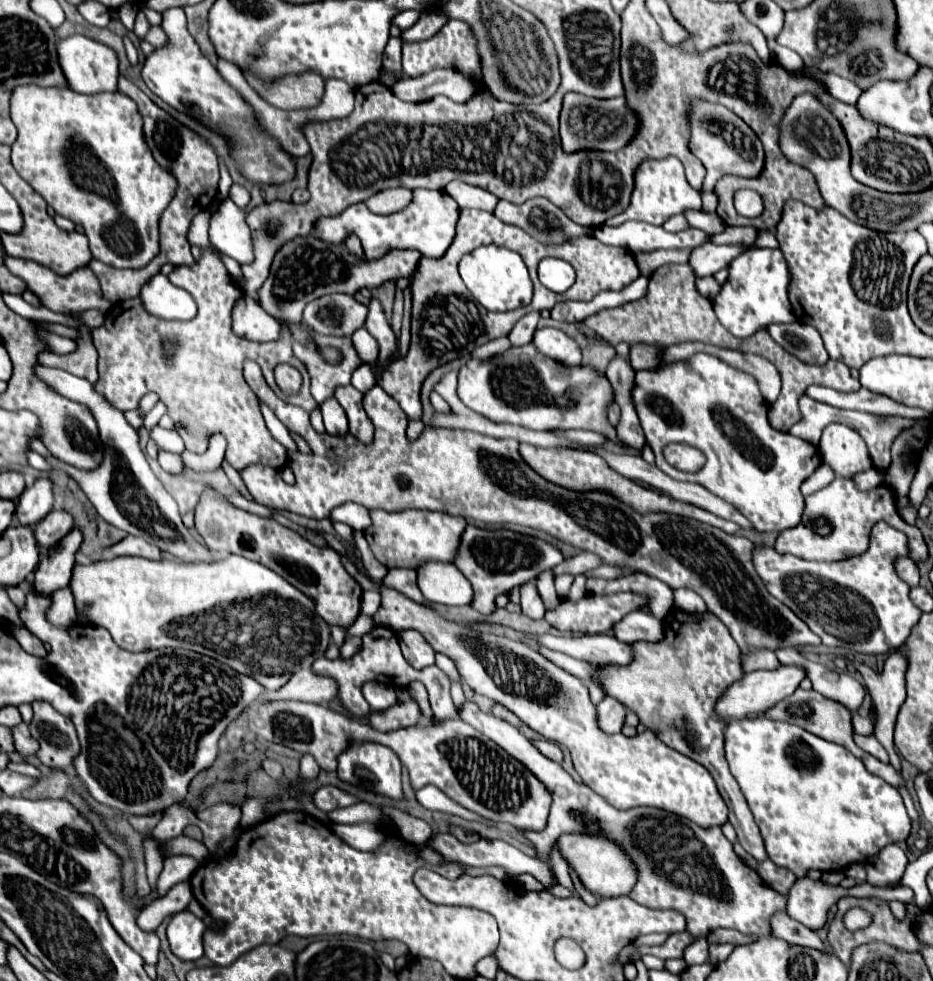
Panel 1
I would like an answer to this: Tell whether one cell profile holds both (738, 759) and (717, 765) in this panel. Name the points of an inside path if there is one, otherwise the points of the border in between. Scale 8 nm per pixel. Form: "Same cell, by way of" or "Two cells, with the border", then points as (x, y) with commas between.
Two cells, with the border (728, 720), (725, 731), (724, 750), (731, 773), (740, 785), (751, 813)

